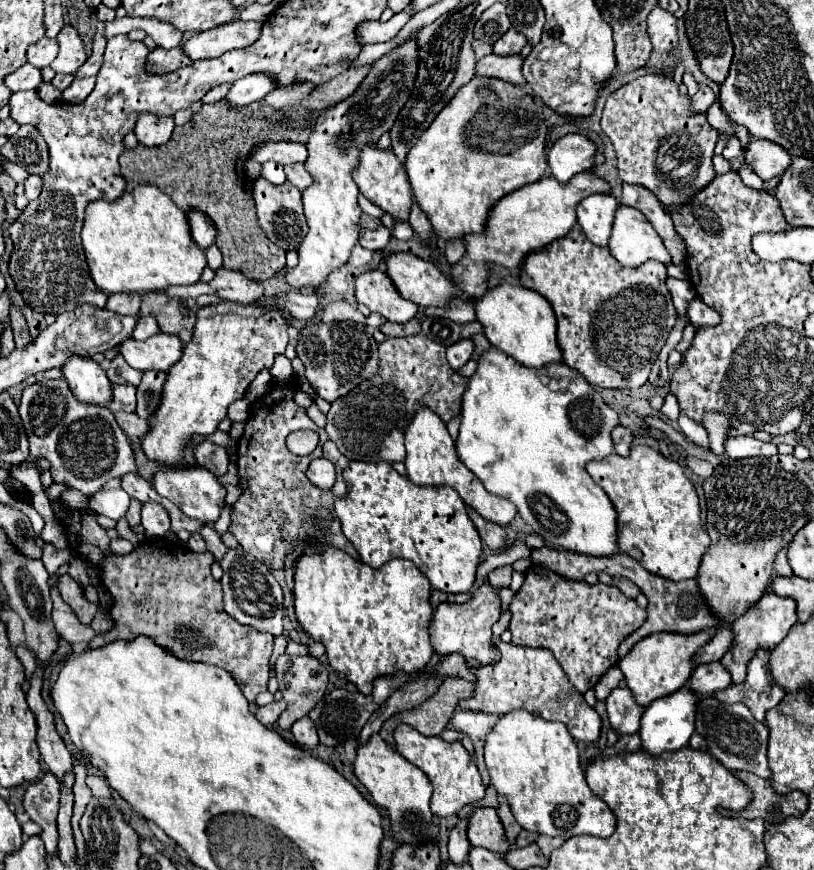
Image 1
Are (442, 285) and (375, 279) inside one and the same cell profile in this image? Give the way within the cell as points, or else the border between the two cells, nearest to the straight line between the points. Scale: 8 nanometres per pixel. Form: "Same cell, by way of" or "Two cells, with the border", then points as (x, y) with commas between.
Two cells, with the border (385, 269), (386, 274), (390, 276), (396, 288), (398, 288), (398, 292), (406, 300), (417, 304), (421, 310)

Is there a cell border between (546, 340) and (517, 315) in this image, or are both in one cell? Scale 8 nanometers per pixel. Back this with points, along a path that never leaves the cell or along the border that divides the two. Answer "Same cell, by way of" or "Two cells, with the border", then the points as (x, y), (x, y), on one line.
Same cell, by way of (529, 332)

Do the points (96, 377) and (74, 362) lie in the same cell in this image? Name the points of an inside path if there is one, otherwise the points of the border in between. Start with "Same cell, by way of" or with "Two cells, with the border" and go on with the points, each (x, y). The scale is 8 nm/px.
Same cell, by way of (85, 371)

